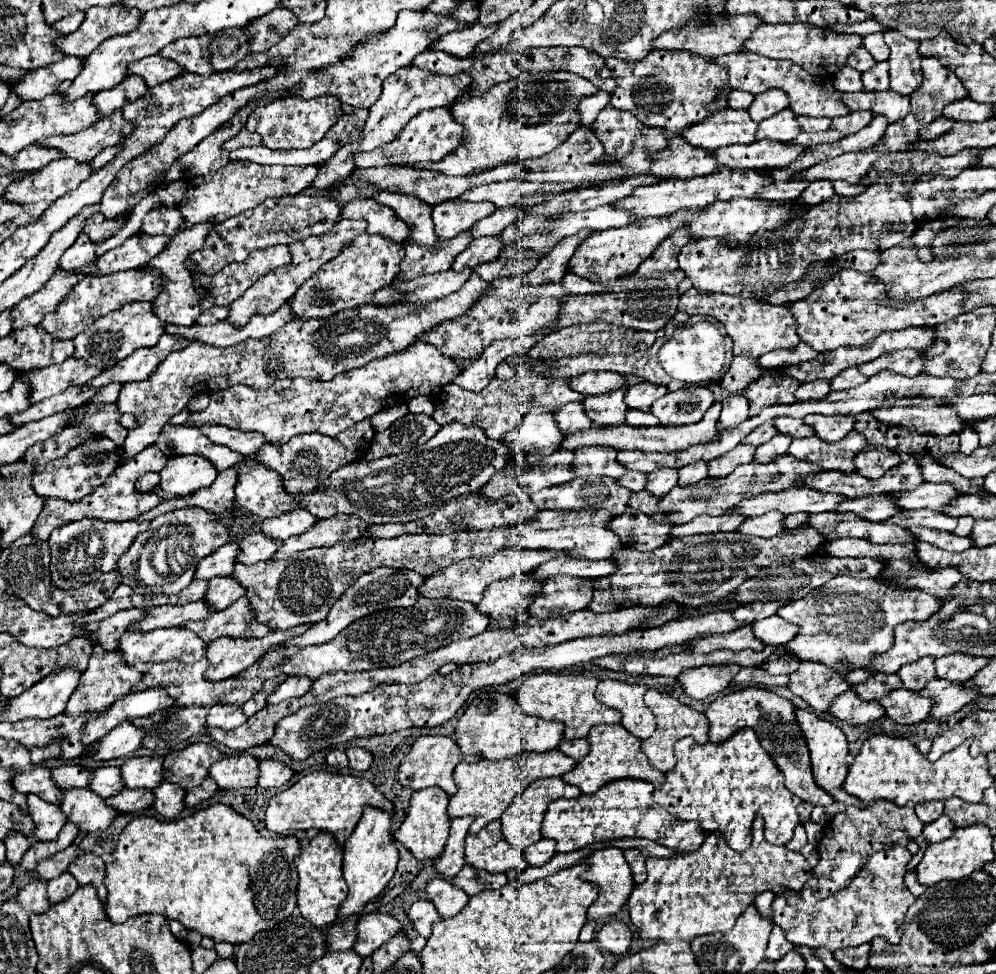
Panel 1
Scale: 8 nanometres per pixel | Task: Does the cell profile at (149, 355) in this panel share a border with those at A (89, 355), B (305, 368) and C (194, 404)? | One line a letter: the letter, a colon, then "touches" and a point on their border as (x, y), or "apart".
A: touches (132, 353)
B: touches (157, 365)
C: apart

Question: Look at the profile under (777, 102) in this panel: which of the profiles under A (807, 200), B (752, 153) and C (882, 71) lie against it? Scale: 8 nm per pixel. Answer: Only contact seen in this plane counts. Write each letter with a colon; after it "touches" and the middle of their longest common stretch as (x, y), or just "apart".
A: apart
B: apart
C: apart

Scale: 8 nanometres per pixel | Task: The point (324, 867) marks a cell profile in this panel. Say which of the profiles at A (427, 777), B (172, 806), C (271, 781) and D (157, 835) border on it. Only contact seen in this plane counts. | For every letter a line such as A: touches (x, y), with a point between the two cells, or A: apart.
A: apart
B: apart
C: apart
D: touches (297, 879)

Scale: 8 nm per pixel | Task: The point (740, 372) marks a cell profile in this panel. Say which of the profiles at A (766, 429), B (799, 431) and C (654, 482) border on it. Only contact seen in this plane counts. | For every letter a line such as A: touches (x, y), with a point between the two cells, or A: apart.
A: apart
B: apart
C: apart

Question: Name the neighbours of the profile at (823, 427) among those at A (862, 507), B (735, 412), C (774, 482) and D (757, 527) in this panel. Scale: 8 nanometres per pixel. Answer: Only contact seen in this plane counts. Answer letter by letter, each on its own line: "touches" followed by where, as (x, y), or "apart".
A: apart
B: apart
C: apart
D: apart

